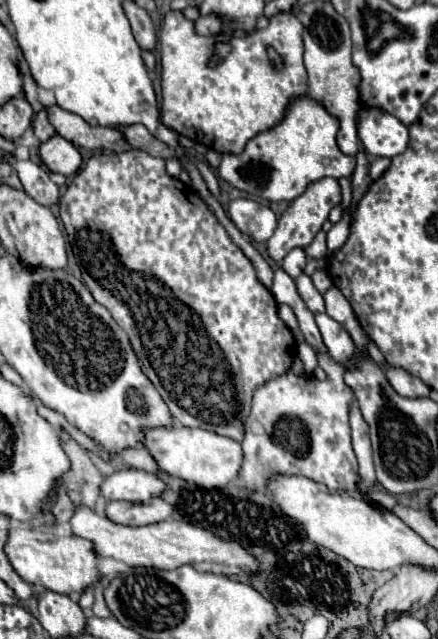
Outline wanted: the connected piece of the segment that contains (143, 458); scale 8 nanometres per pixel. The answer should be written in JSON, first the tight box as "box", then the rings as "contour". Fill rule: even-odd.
{"box":[121,446,163,474],"contour":[[[137,446],[137,448],[129,448],[121,452],[121,458],[127,466],[137,468],[137,470],[145,470],[151,474],[163,474],[161,468],[157,468],[157,460],[153,460],[153,456],[149,456],[149,452],[145,452],[145,446]]]}

